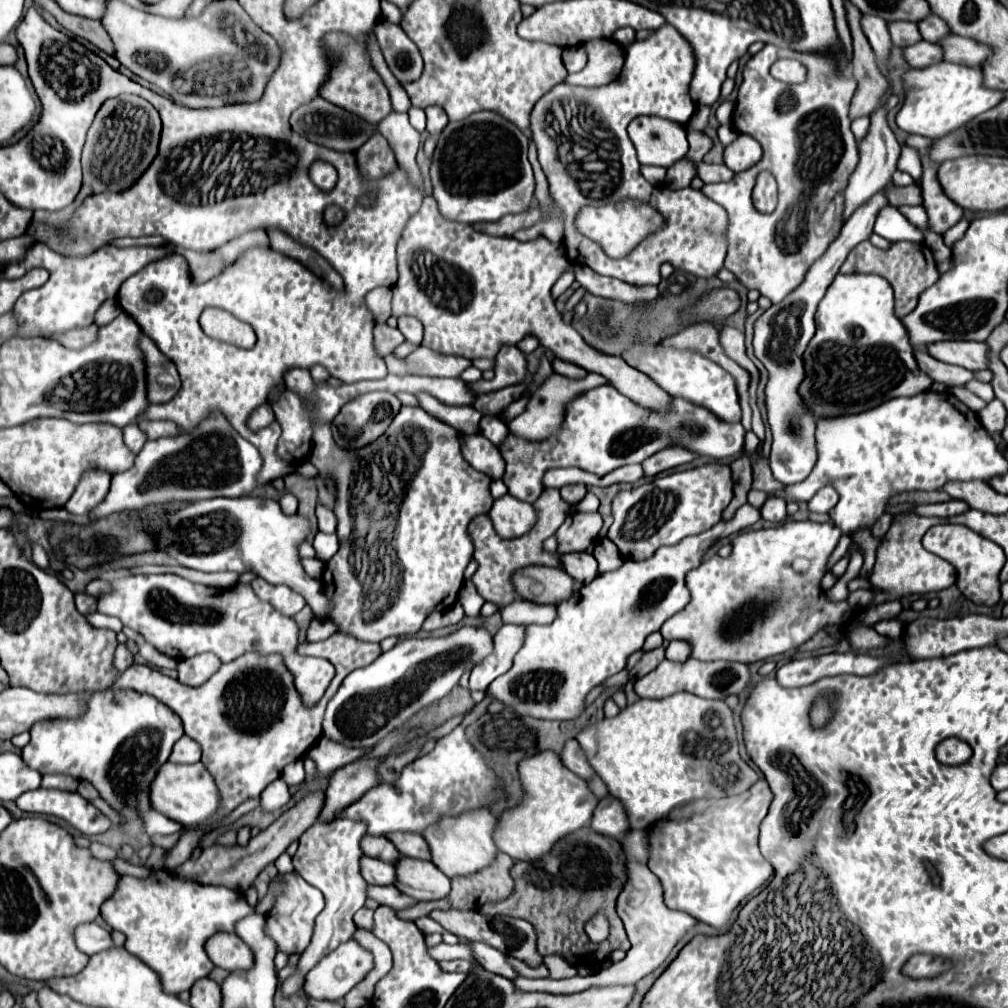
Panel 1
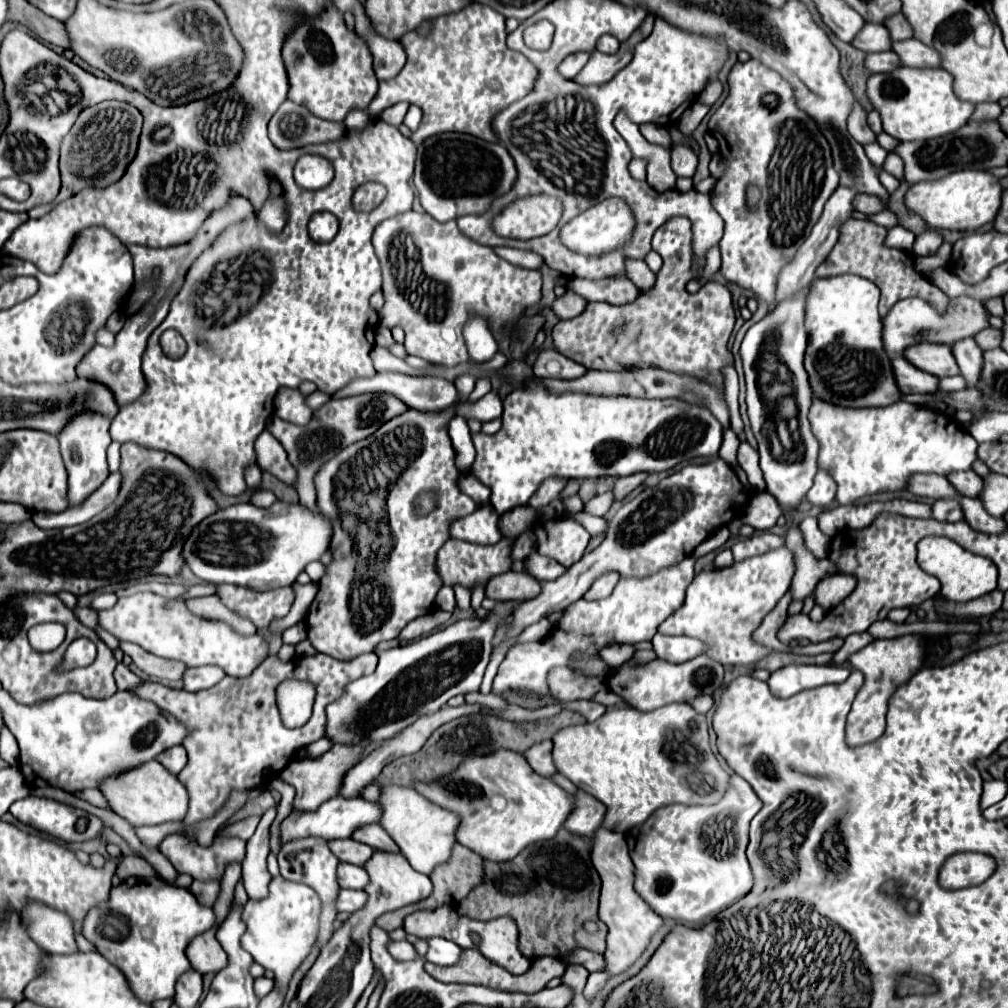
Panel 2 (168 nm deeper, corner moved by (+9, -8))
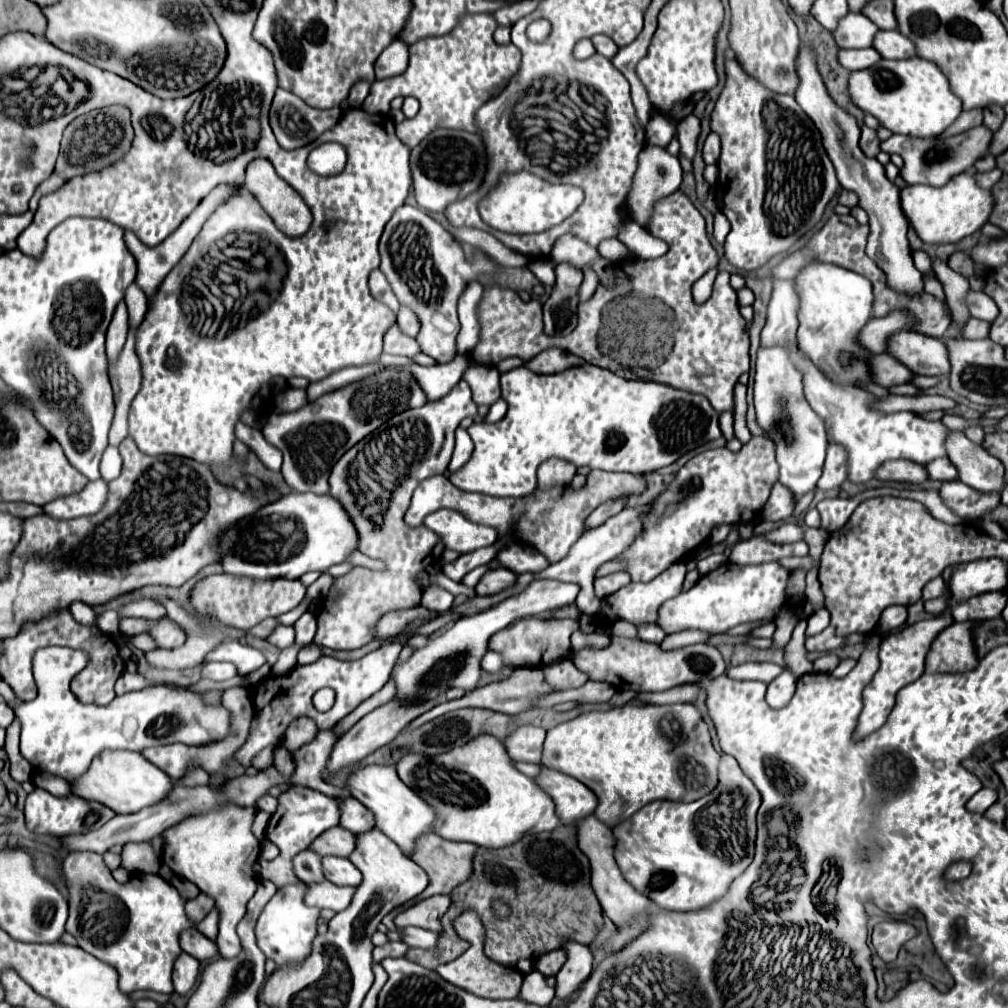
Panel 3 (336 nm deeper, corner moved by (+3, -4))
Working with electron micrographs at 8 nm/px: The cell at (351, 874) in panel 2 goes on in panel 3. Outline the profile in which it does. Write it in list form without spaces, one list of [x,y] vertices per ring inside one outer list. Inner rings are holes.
[[[325,856],[325,878],[337,886],[359,886],[363,874],[349,858]]]

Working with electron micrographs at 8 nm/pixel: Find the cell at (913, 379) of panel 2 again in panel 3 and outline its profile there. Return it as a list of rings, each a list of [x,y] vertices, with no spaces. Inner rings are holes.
[[[879,354],[873,356],[873,378],[877,378],[877,384],[891,388],[899,384],[909,384],[915,374],[891,354]]]

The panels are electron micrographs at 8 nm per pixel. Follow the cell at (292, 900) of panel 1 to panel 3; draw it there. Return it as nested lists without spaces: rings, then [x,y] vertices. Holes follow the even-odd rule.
[[[287,884],[277,890],[277,894],[265,904],[261,916],[255,924],[255,938],[261,952],[267,956],[267,960],[273,960],[277,968],[285,966],[299,966],[303,964],[311,954],[311,944],[317,936],[317,922],[321,916],[321,908],[311,908],[305,904],[307,884]]]

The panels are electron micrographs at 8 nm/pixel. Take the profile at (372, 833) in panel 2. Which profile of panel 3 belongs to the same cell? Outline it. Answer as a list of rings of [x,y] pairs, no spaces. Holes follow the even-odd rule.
[[[343,798],[341,804],[341,826],[353,834],[363,834],[375,828],[375,816],[355,798]]]

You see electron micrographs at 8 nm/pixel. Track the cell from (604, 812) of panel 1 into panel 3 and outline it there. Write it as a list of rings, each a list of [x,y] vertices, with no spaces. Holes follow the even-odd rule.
[[[543,766],[535,780],[545,788],[553,802],[557,802],[557,816],[563,824],[577,824],[581,818],[591,816],[597,808],[599,800],[595,792],[567,774],[553,772]]]

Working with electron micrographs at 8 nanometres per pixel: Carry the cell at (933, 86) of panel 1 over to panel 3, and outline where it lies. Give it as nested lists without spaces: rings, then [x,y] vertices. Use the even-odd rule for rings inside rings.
[[[919,56],[907,60],[881,60],[869,70],[851,72],[849,94],[861,110],[879,118],[885,128],[905,136],[939,136],[963,112],[963,102],[951,92],[947,76],[933,62]]]

